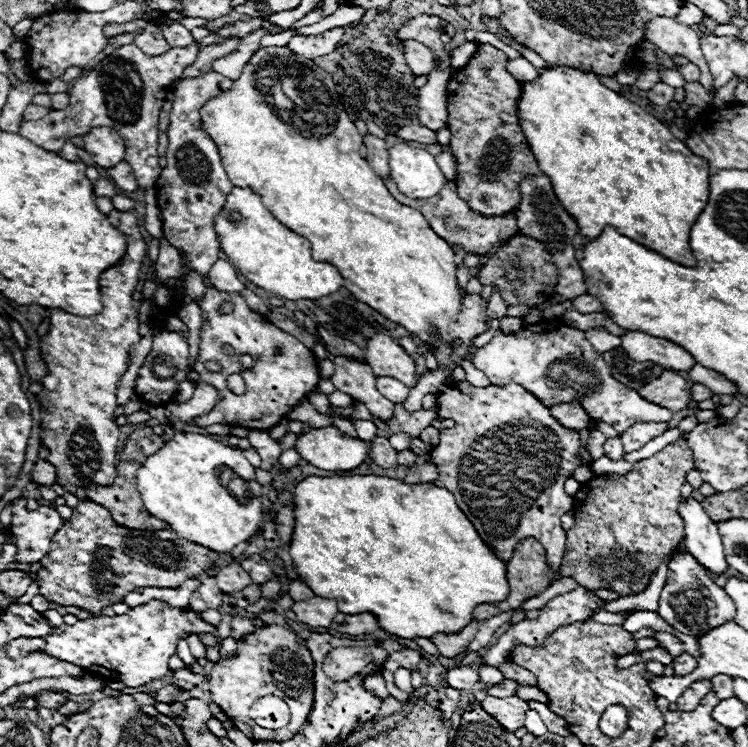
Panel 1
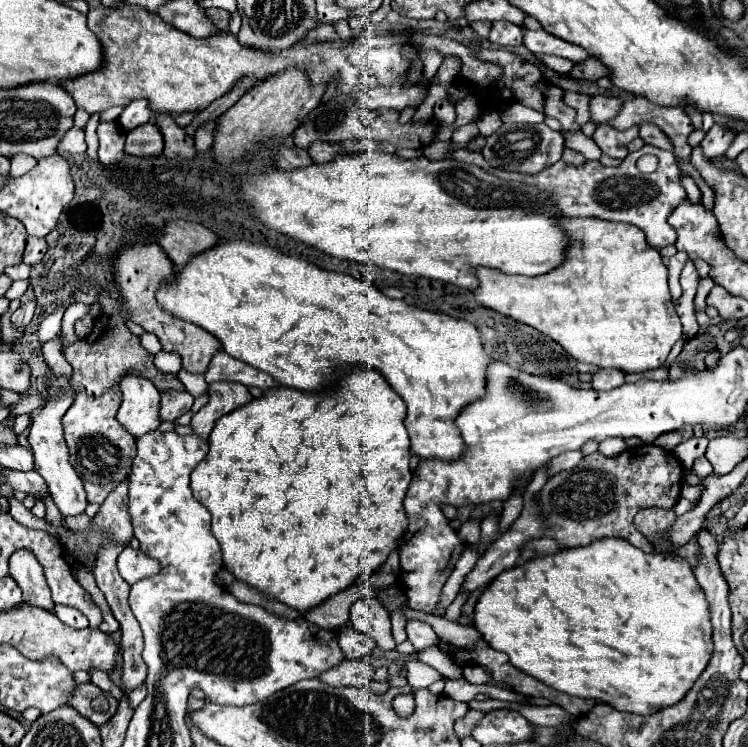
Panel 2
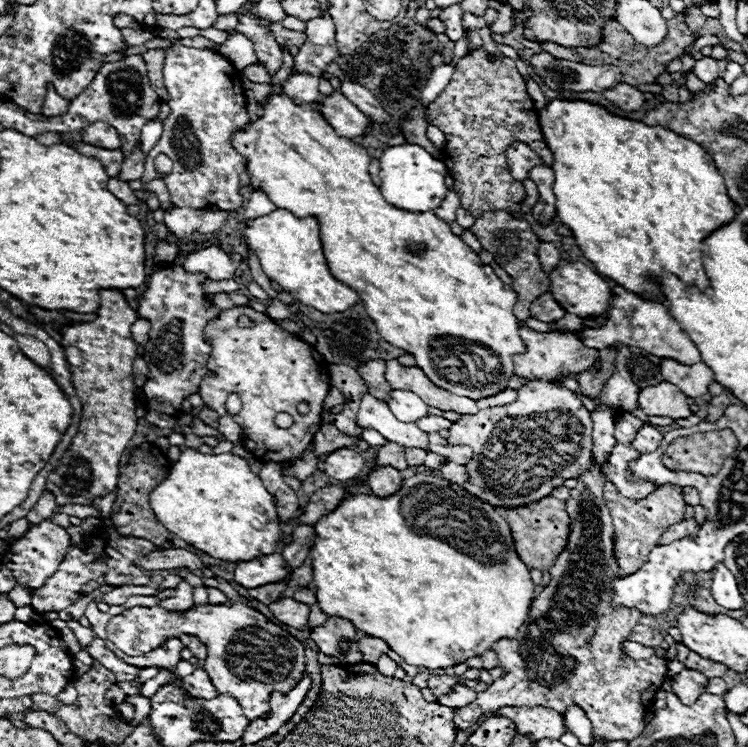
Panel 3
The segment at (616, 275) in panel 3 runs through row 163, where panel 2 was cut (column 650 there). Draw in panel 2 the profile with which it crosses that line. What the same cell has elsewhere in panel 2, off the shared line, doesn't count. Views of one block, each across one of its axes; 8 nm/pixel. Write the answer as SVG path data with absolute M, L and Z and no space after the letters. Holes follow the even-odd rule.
M604 538L604 540L592 540L588 546L580 548L564 548L556 554L546 554L542 558L532 558L524 562L522 566L514 566L510 570L500 572L488 588L480 594L476 606L474 606L474 628L482 634L482 638L490 644L490 648L500 650L508 654L510 662L534 676L536 680L566 692L570 696L580 696L580 698L594 698L600 702L606 702L614 706L616 710L626 710L634 714L652 714L658 712L660 708L666 708L680 700L692 688L700 672L706 668L710 654L712 654L712 626L710 626L710 612L708 612L708 602L704 600L704 592L700 592L700 586L694 578L692 566L686 558L680 558L676 554L660 554L652 552L646 554L640 548L628 544L626 540L616 540L616 538Z

